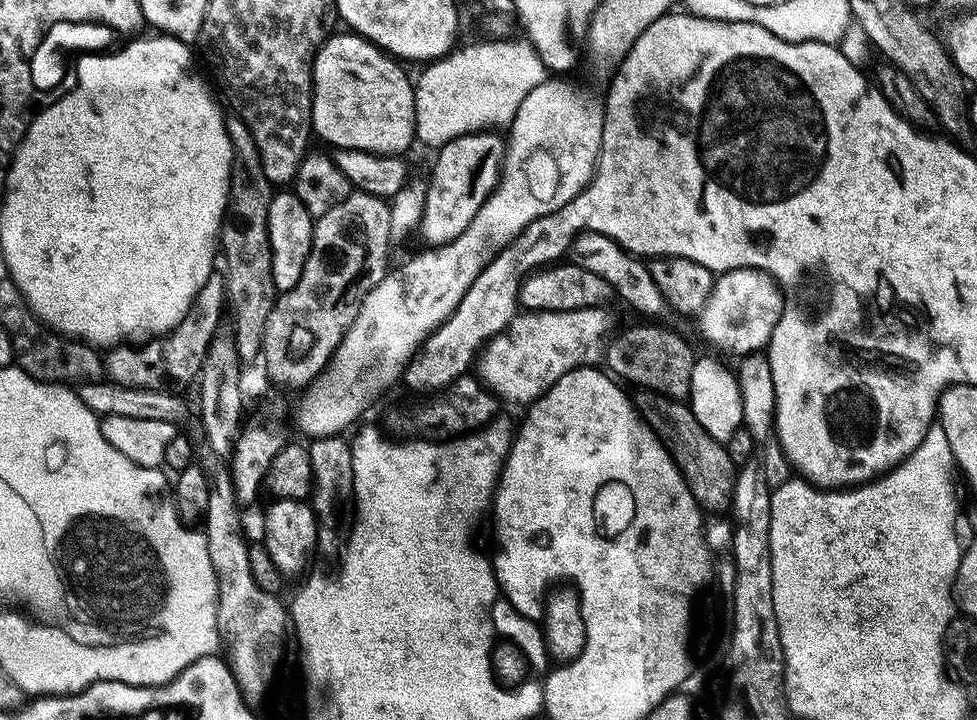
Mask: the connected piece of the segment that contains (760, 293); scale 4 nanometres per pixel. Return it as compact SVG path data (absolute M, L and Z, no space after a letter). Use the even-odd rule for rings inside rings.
M734 268L715 281L708 301L698 312L700 332L716 348L733 348L739 354L763 349L784 315L785 293L764 268Z

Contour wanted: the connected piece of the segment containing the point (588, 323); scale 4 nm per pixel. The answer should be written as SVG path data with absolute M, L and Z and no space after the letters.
M587 308L569 312L524 310L513 315L506 328L512 336L512 360L498 360L498 352L510 354L510 350L498 350L497 335L487 341L482 352L486 356L492 354L498 362L498 398L512 404L531 405L548 392L558 378L575 368L595 365L596 359L605 355L609 339L606 313L604 308Z

